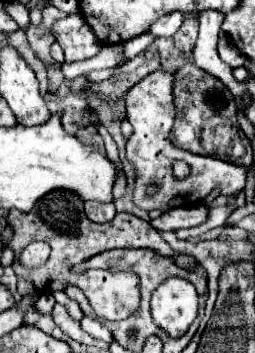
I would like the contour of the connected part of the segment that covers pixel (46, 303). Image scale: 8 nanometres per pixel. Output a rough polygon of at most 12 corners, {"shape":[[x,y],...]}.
{"shape":[[51,293],[39,296],[34,309],[50,314],[56,301]]}

